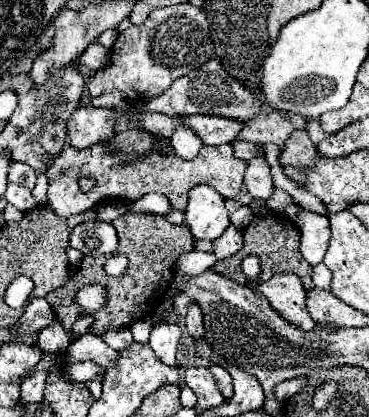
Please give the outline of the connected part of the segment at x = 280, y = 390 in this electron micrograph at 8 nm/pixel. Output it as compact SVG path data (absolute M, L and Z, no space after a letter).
M298 377L298 379L288 379L288 381L282 381L274 387L274 397L278 401L284 401L288 397L292 397L294 393L298 393L298 389L304 389L306 385L306 379L304 377Z

